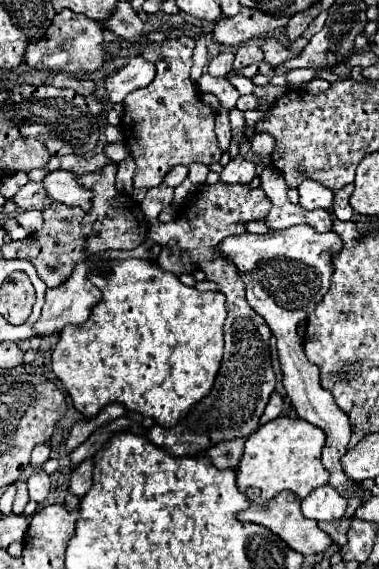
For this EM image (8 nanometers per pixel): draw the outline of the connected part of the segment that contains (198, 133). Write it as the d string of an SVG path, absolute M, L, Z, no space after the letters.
M183 36L183 38L171 38L163 44L149 44L143 48L143 58L151 60L157 68L157 74L153 78L153 82L147 86L147 88L137 88L133 90L125 102L123 102L123 120L121 120L121 130L125 134L125 140L127 140L127 146L129 146L129 152L137 164L135 168L135 176L133 176L133 184L135 188L155 188L163 182L165 174L177 166L177 164L193 164L193 162L199 162L199 164L213 164L213 162L219 162L221 158L221 150L217 146L217 136L215 136L215 112L205 106L199 98L199 92L195 88L195 84L191 82L189 78L189 70L193 66L193 48L195 48L195 40Z

